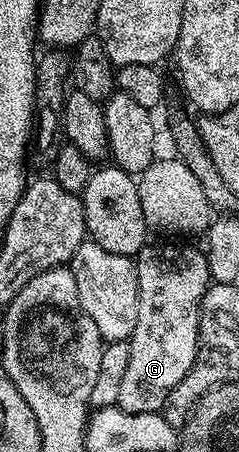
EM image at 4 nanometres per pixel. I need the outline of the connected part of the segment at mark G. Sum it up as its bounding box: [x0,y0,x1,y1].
[117,245,210,413]

